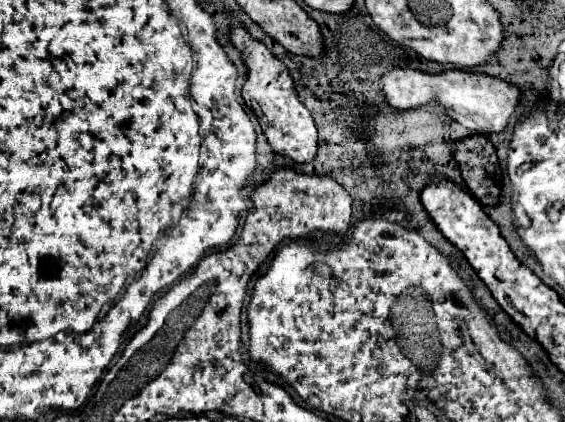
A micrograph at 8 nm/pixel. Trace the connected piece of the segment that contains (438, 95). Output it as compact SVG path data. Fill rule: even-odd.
M392 70L382 78L382 92L392 108L410 110L426 104L440 104L454 120L478 134L500 134L506 130L510 116L520 104L520 88L486 74L466 72L466 70L448 70L442 74L422 74L416 70Z

